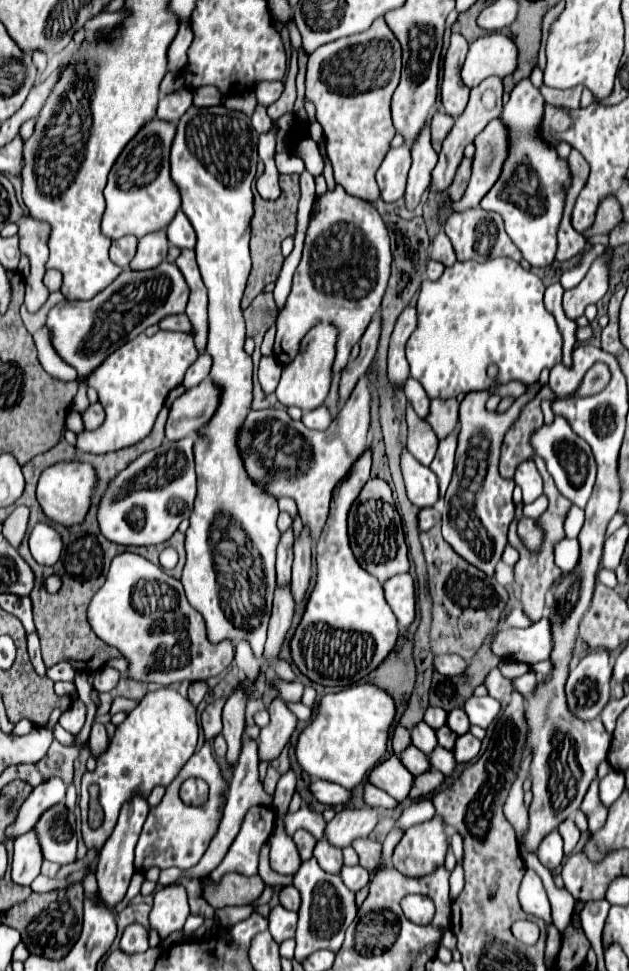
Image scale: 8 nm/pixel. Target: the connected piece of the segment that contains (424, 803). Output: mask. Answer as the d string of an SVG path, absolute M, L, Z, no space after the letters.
M424 798L424 800L412 802L412 804L402 812L402 816L400 816L400 820L398 820L398 826L406 830L406 828L410 828L410 826L414 826L414 824L420 824L420 822L426 822L426 820L430 820L430 818L434 818L434 816L436 816L436 810L434 810L430 798Z

